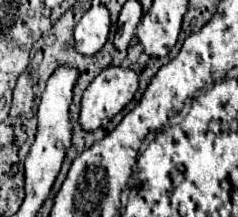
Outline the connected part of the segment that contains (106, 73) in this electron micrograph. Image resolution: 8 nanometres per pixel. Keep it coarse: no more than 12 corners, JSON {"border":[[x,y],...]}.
{"border":[[107,67],[85,89],[81,127],[113,119],[137,93],[133,69]]}

